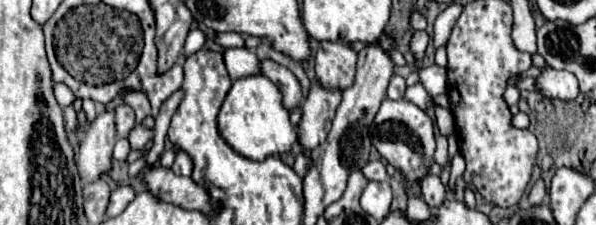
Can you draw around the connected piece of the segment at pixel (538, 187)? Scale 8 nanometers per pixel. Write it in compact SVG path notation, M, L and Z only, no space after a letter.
M539 179L539 181L533 185L531 193L529 193L529 203L531 203L531 205L541 205L541 203L545 201L545 195L547 195L545 185L543 185L543 181Z

